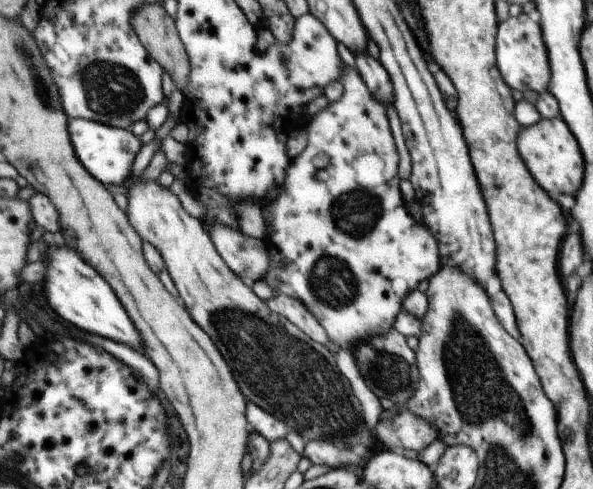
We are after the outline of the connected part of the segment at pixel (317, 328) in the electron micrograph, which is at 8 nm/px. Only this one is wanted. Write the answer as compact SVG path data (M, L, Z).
M274 293L274 295L269 298L269 300L265 300L265 302L268 303L268 307L271 308L272 311L281 314L281 316L287 319L288 322L291 322L293 326L299 327L313 342L325 345L328 341L319 322L317 322L299 300L289 298L289 296L283 296L283 294Z

